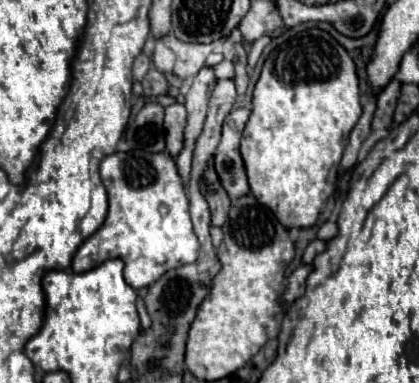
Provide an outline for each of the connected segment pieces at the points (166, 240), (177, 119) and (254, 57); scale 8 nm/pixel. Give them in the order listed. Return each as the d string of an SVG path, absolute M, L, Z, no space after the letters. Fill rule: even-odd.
M116 152L102 160L100 176L108 192L108 216L74 254L74 272L88 272L106 260L120 258L126 264L126 282L138 290L156 282L164 272L196 260L200 244L192 230L188 196L168 154ZM160 206L166 206L168 212L162 214Z
M182 104L166 106L164 110L164 128L166 128L166 150L176 158L184 146L184 124L186 108Z
M270 35L263 36L259 40L255 41L250 47L250 51L247 54L247 64L257 64L266 43L270 43L273 38Z

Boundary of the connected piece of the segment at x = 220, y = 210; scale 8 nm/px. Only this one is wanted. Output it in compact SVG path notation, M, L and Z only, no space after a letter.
M210 158L206 164L206 170L200 178L200 192L206 198L208 206L210 206L210 214L212 214L212 226L222 226L226 222L228 210L230 210L230 196L224 190L216 168L214 168L214 160Z

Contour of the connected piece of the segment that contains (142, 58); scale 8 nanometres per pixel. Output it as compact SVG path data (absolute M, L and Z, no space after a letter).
M140 54L136 60L134 60L134 78L136 80L142 80L148 72L148 64L150 64L150 58L146 54Z

